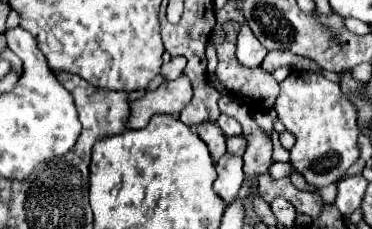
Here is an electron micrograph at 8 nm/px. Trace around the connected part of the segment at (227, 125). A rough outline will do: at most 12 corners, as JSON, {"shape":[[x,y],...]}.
{"shape":[[220,116],[218,126],[226,136],[240,136],[240,124],[230,116]]}

